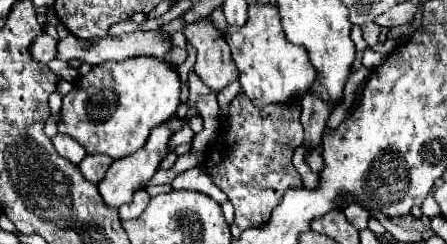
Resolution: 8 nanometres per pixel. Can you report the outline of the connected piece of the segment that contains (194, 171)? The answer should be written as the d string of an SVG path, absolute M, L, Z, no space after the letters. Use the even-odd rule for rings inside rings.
M199 166L197 168L191 168L191 170L185 170L181 174L175 176L175 180L171 182L173 188L177 190L197 190L197 192L203 192L207 196L211 196L215 202L219 204L225 204L229 198L225 196L225 192L221 192L213 180L205 174L205 170L201 170Z

